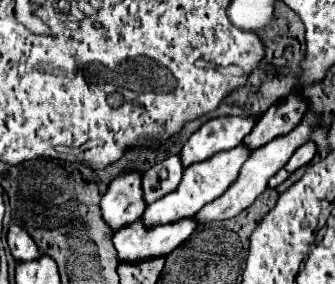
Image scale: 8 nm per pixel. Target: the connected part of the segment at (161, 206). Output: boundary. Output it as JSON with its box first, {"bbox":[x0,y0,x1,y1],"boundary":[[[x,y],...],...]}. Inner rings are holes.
{"bbox":[140,145,250,229],"boundary":[[[240,145],[240,147],[234,147],[232,151],[222,151],[220,155],[214,155],[212,159],[206,159],[204,163],[194,163],[192,167],[184,169],[182,181],[172,193],[164,195],[162,199],[154,201],[152,205],[146,205],[146,209],[144,209],[142,217],[140,217],[142,225],[146,229],[150,229],[150,227],[156,227],[156,225],[166,225],[166,223],[174,223],[174,221],[192,217],[206,203],[220,197],[232,185],[232,181],[236,181],[236,175],[240,171],[242,163],[248,159],[248,155],[250,155],[250,151],[244,145]]]}

